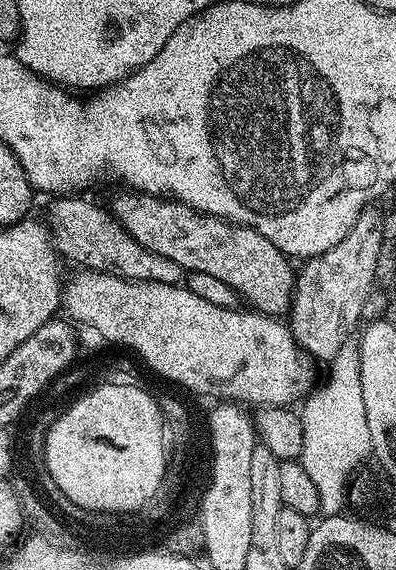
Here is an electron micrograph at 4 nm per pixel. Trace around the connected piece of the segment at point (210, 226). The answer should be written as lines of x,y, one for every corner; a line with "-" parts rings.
125,192
114,200
111,213
151,252
175,260
182,271
207,272
231,284
238,299
245,298
254,311
270,316
285,316
293,305
295,266
287,255
275,248
267,236
259,236
250,226
238,226
210,214
199,212
172,196
158,196
144,192

